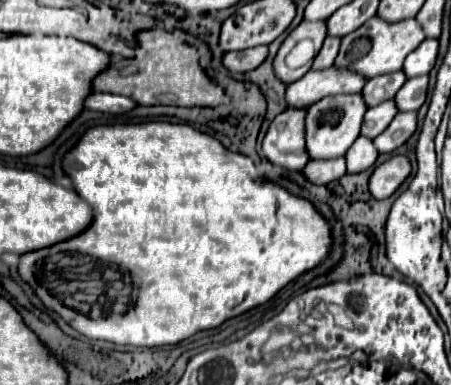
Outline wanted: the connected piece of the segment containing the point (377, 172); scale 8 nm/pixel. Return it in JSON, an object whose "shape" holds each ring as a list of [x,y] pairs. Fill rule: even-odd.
{"shape":[[[392,156],[390,160],[382,162],[380,166],[374,168],[370,180],[368,180],[368,190],[376,200],[384,200],[392,196],[398,186],[406,180],[410,174],[410,162],[406,156]]]}

